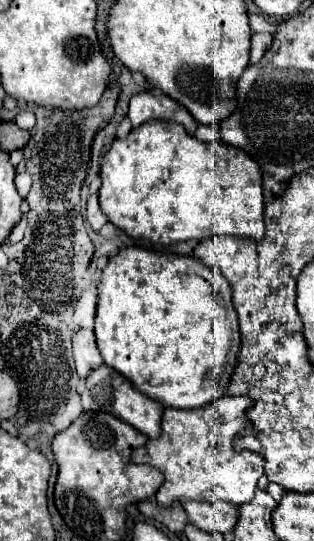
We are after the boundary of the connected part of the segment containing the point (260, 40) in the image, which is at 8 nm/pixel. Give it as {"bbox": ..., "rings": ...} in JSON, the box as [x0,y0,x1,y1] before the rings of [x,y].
{"bbox":[251,32,273,64],"rings":[[[269,32],[253,34],[251,36],[251,64],[257,64],[267,52],[267,48],[271,48],[271,44],[273,44],[273,34]]]}

